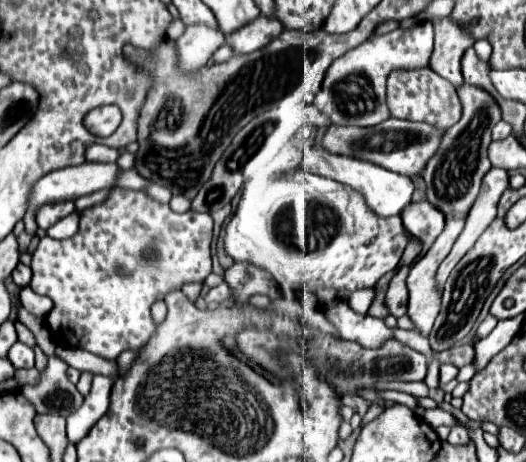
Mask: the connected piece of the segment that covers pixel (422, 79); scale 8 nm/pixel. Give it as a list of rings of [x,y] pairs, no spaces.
[[[394,70],[388,76],[388,108],[395,118],[414,122],[426,122],[434,128],[450,128],[460,118],[460,100],[456,90],[450,88],[450,82],[442,80],[432,70]]]

